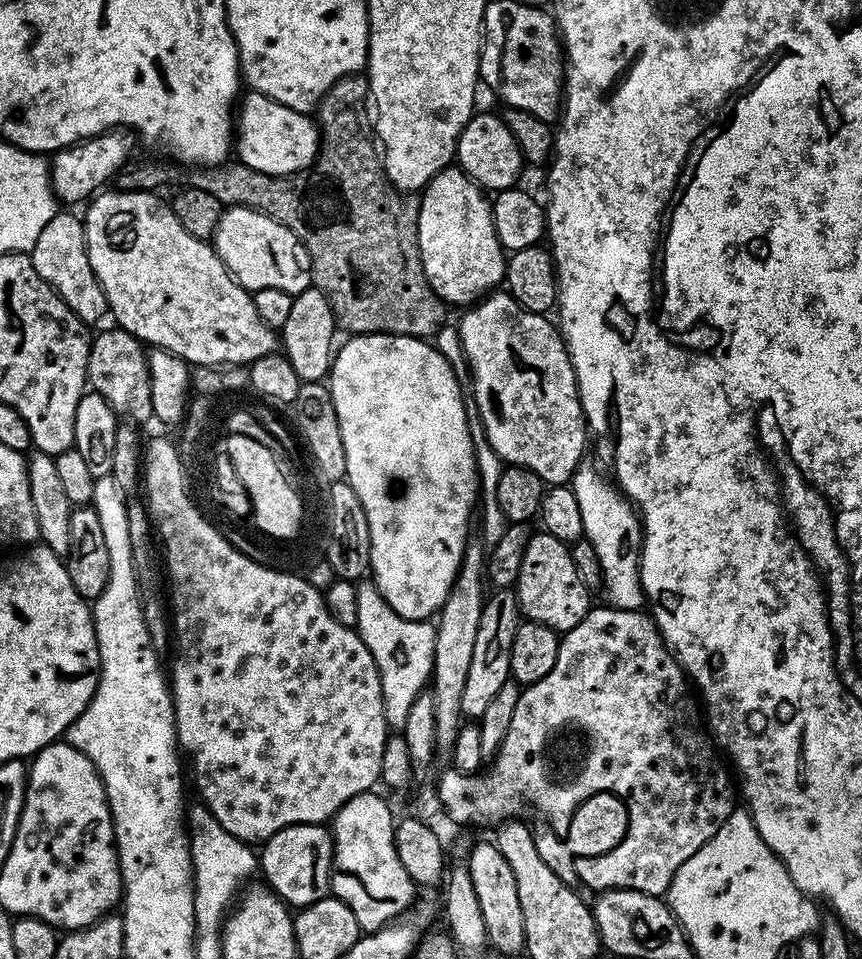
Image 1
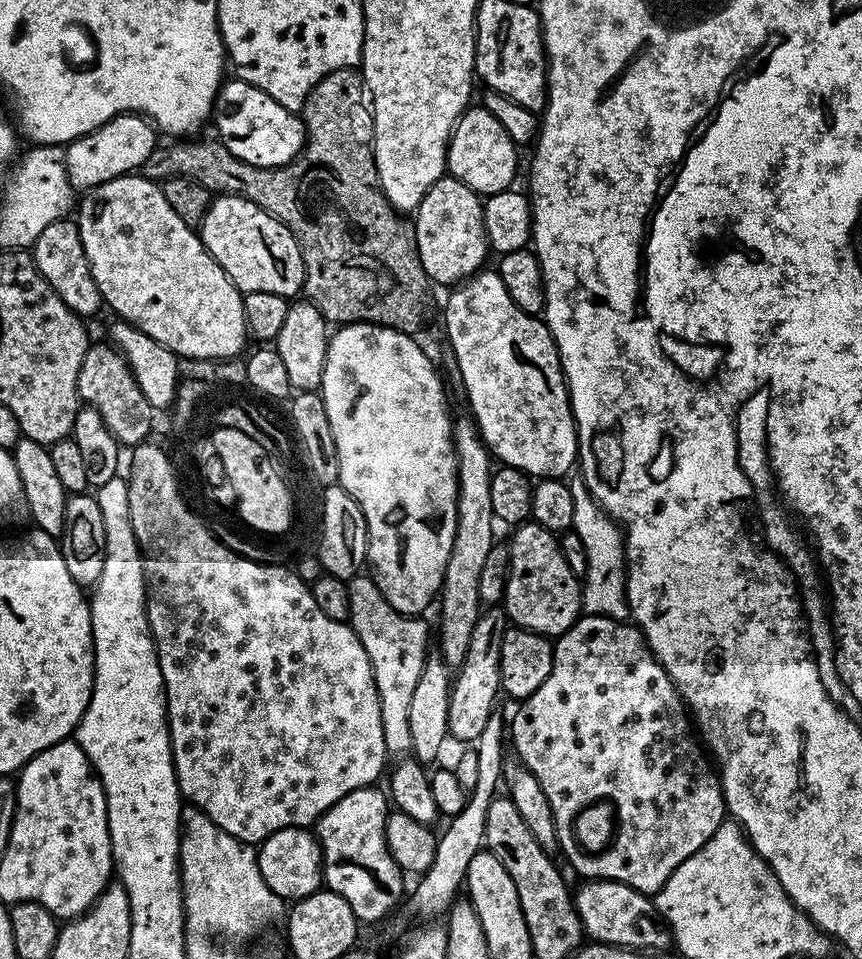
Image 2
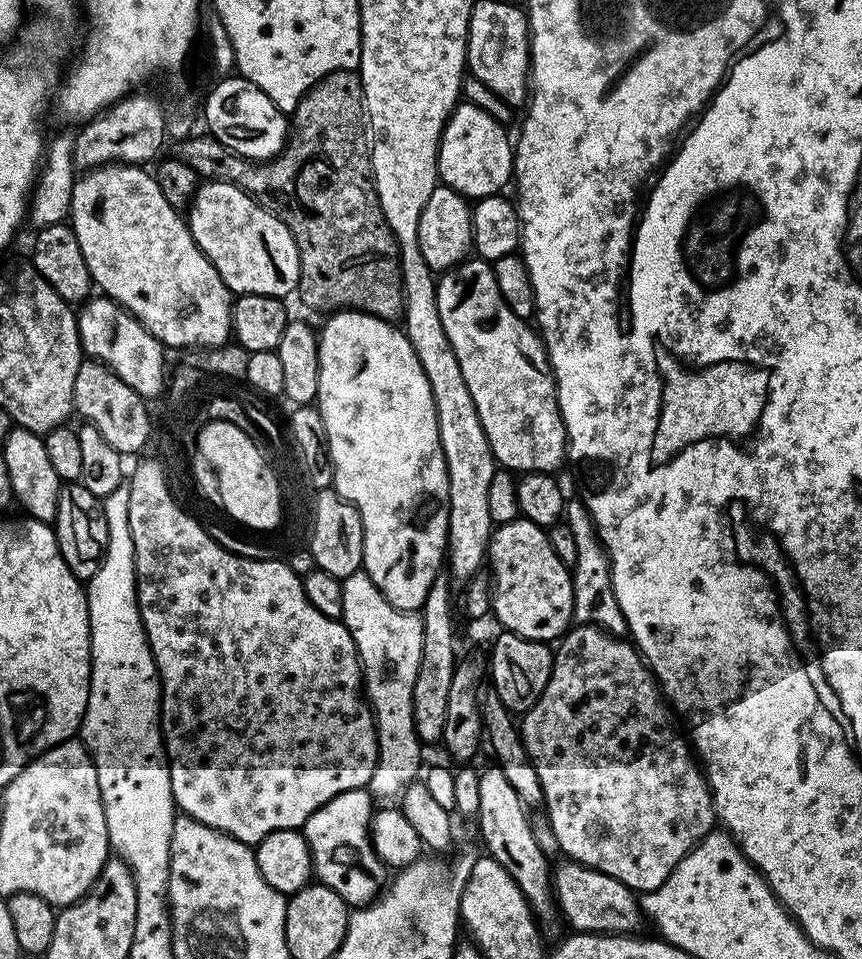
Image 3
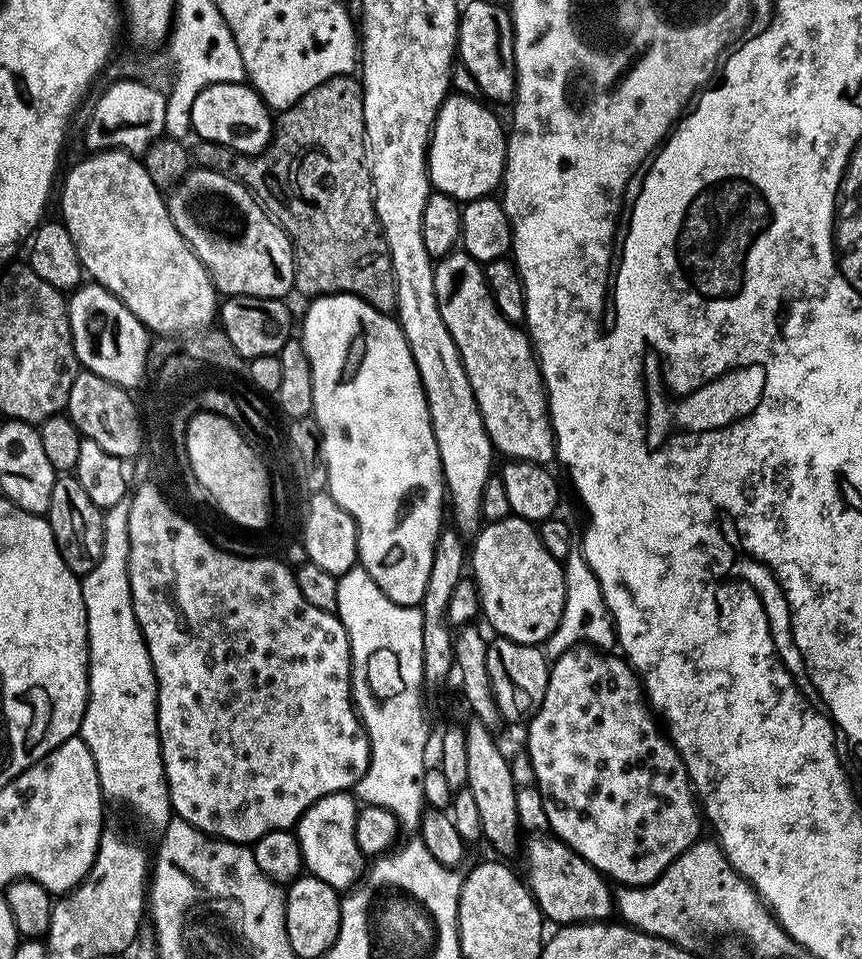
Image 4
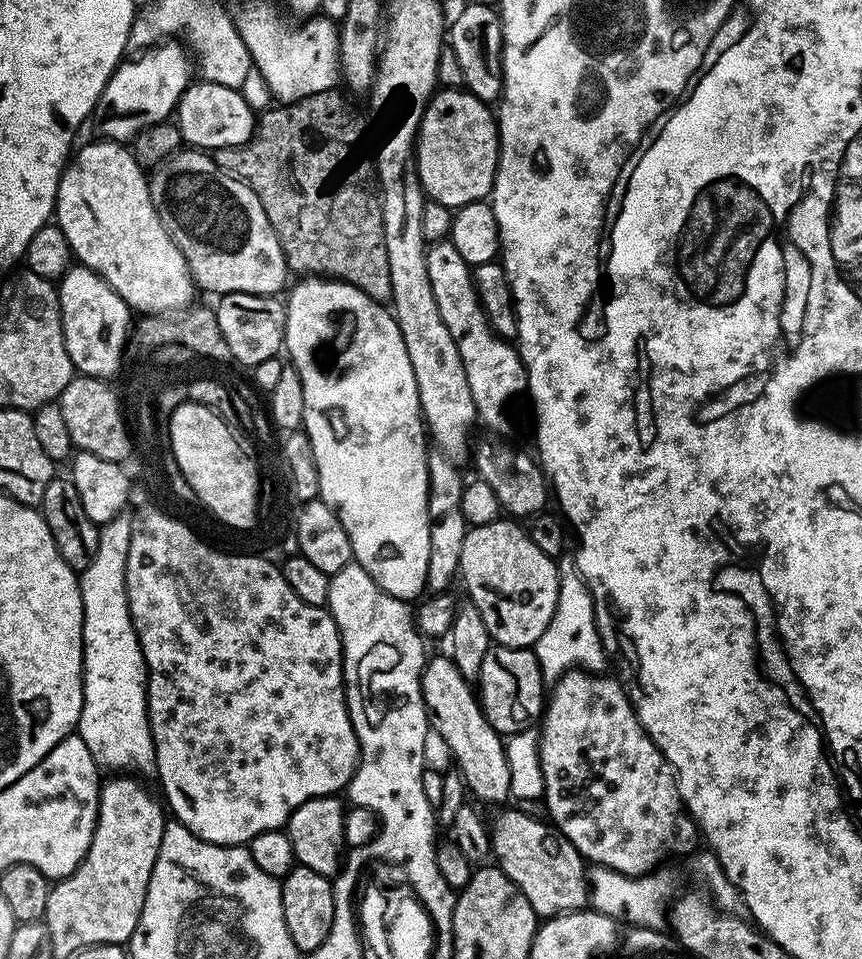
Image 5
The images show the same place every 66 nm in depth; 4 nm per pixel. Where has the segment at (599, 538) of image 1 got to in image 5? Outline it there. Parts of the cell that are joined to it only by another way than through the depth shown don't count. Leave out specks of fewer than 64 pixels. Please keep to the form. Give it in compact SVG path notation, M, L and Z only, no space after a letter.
M565 554L559 557L558 567L560 570L558 606L554 610L554 618L550 618L550 626L546 626L542 638L538 638L534 646L540 673L548 682L559 680L564 673L573 671L574 666L580 670L603 673L604 660L606 661L606 653L596 625L592 595L580 577L575 559Z

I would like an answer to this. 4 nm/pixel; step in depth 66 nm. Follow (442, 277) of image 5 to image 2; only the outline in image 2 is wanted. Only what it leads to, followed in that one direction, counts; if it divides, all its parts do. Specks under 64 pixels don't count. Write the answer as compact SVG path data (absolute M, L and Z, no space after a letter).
M478 271L473 276L469 276L467 280L455 285L449 291L452 293L449 294L448 301L444 304L444 328L448 331L448 344L452 347L452 356L456 359L457 370L460 371L460 380L464 383L465 390L468 391L468 404L472 407L470 415L480 430L480 439L484 441L489 453L501 465L522 470L530 478L561 479L571 468L573 471L579 459L579 452L577 450L576 419L572 413L572 404L568 401L568 381L564 379L558 346L543 319L540 316L531 316L530 313L523 312L514 302L514 298L510 298L510 294L506 294L506 285L503 284L499 271L488 271Z

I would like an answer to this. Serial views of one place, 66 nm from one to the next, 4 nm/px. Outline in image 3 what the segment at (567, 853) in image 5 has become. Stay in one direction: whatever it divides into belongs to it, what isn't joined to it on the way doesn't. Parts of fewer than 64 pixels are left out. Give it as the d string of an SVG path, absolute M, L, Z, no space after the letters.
M568 858L565 864L555 865L554 891L556 907L562 920L569 924L573 933L595 932L597 934L636 934L641 930L642 904L637 893L627 888L618 878L577 864Z

